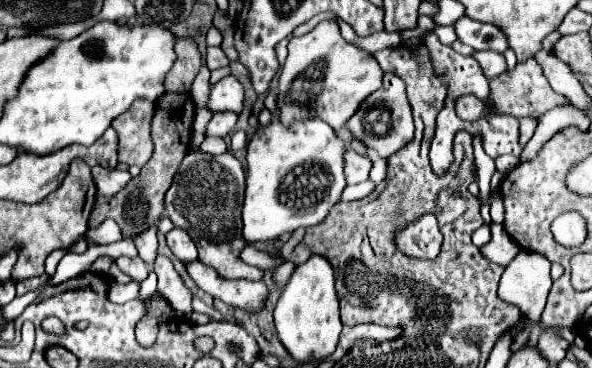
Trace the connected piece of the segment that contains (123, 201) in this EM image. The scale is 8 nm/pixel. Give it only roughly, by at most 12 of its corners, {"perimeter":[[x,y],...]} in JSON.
{"perimeter":[[189,94],[155,106],[151,160],[89,226],[113,218],[131,238],[157,224],[179,160],[191,152]]}

